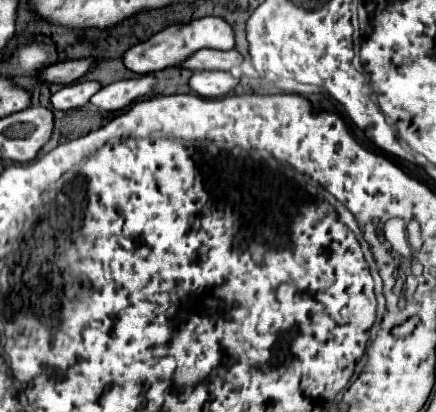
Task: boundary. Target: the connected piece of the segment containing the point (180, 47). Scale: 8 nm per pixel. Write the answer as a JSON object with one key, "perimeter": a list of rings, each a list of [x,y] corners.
{"perimeter":[[[205,16],[205,18],[199,18],[199,20],[191,20],[187,24],[173,24],[173,26],[165,28],[165,30],[157,32],[149,40],[131,46],[123,54],[123,64],[125,64],[127,70],[131,70],[135,74],[153,74],[153,72],[159,72],[163,68],[177,66],[181,60],[185,60],[187,56],[191,56],[193,52],[197,52],[201,48],[231,50],[233,46],[235,46],[235,40],[233,40],[231,26],[223,18]]]}

